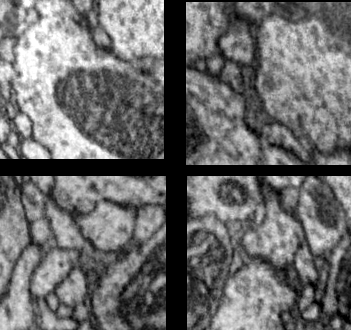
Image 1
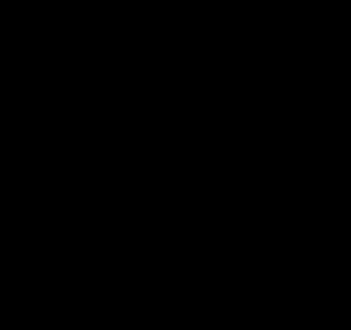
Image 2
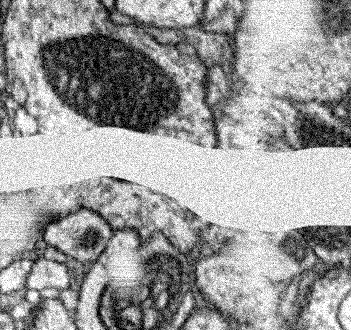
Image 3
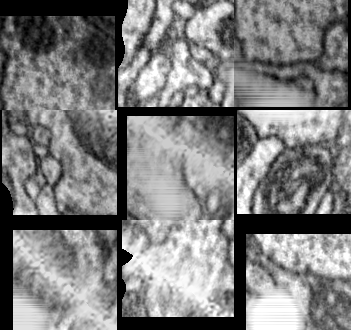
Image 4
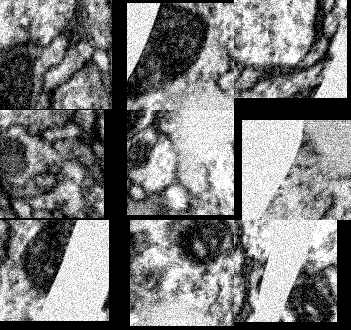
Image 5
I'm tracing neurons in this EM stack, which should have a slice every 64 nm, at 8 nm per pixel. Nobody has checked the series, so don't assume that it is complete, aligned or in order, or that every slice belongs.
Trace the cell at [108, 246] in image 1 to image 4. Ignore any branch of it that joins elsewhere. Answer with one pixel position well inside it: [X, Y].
[225, 30]

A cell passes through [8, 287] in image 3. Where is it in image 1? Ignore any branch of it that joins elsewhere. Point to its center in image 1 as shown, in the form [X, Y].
[59, 264]

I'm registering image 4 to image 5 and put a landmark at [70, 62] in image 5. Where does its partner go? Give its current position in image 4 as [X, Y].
[261, 282]

